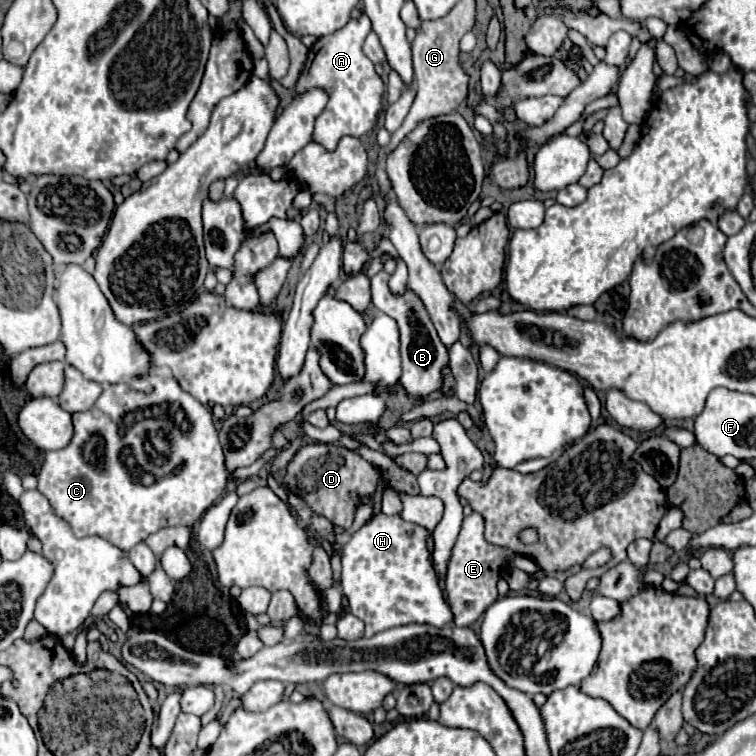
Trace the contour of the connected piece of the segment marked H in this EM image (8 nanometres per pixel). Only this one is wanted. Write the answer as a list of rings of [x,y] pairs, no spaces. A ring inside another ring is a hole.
[[[376,514],[344,546],[342,594],[348,598],[352,614],[366,624],[366,638],[410,622],[436,628],[454,624],[452,608],[428,560],[426,538],[426,528],[404,522],[398,514]]]

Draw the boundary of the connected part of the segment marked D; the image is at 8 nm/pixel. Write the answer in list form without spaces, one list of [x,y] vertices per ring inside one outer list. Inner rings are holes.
[[[310,444],[298,450],[298,454],[288,464],[284,478],[294,494],[302,494],[302,498],[310,502],[314,512],[326,516],[336,526],[350,528],[354,522],[356,496],[374,494],[380,472],[378,468],[372,468],[370,462],[338,444]]]

